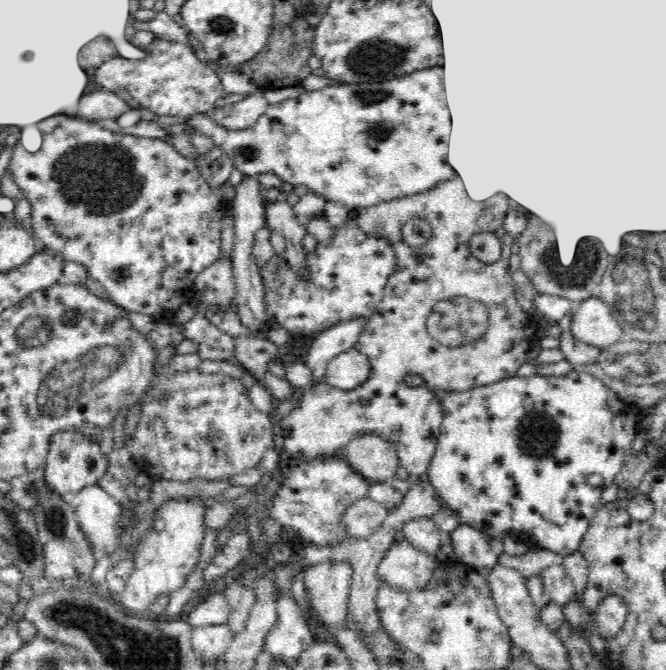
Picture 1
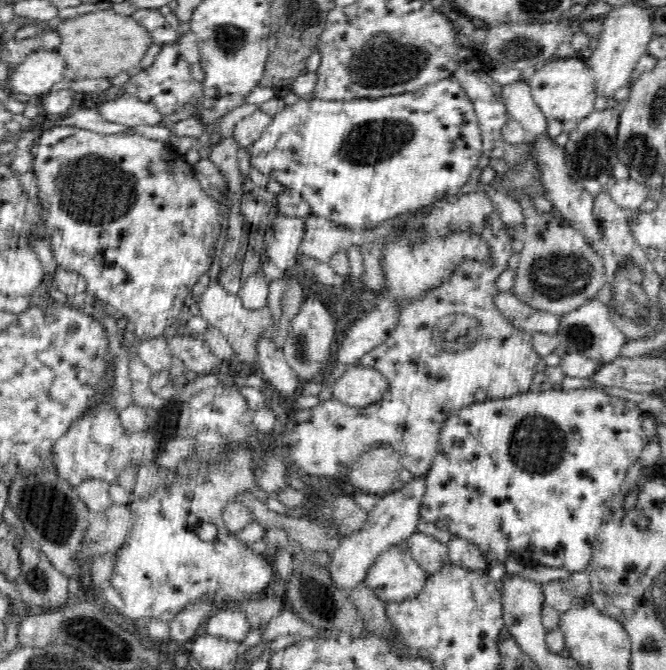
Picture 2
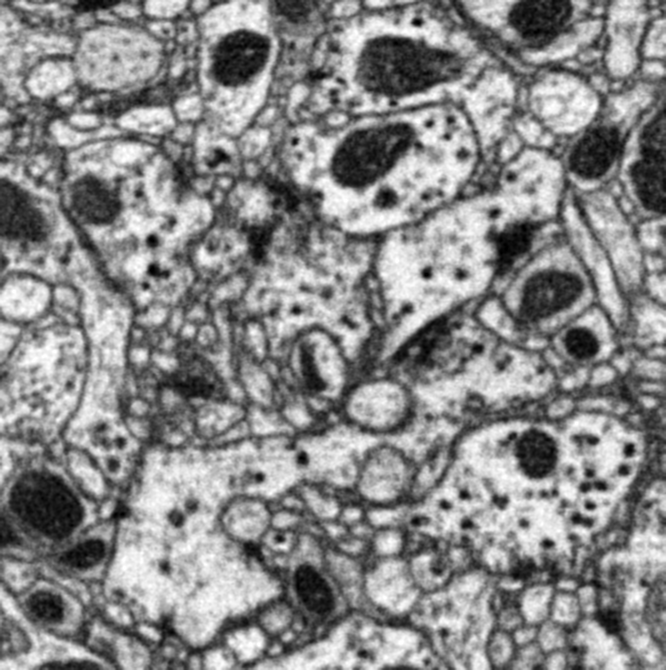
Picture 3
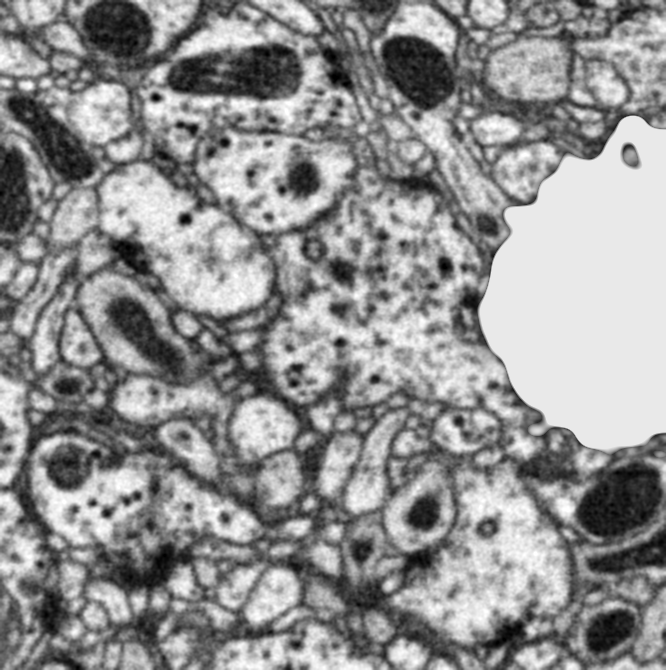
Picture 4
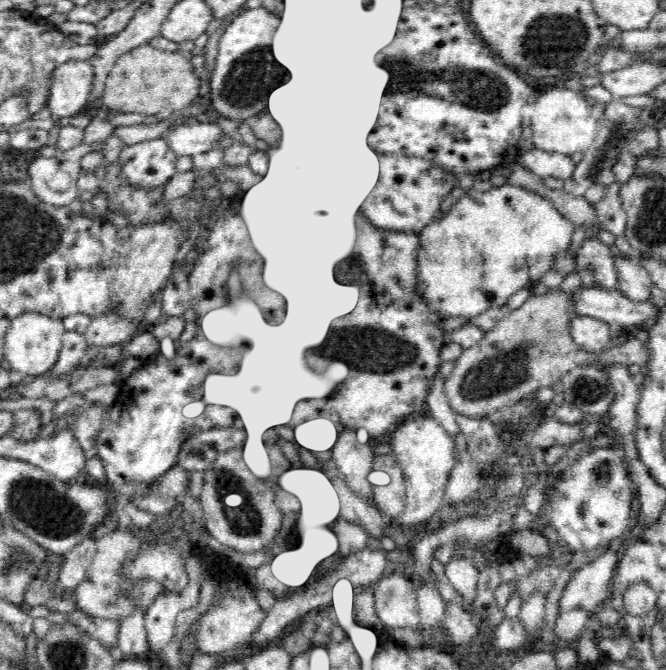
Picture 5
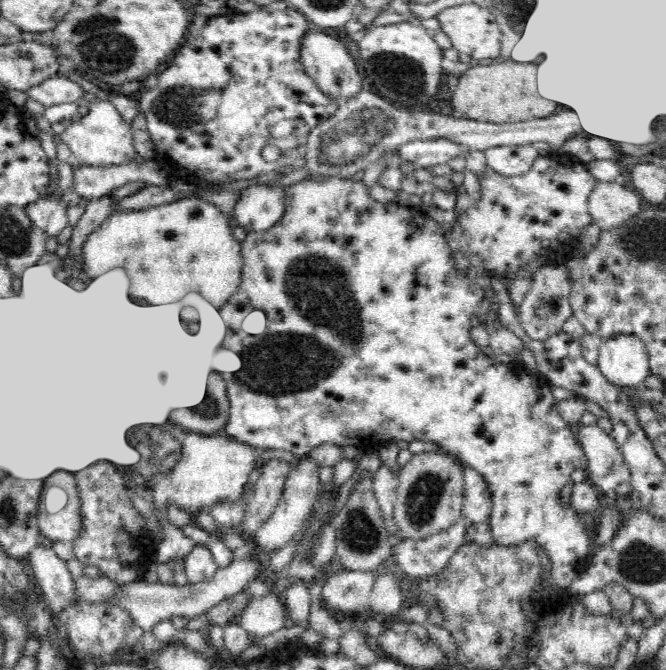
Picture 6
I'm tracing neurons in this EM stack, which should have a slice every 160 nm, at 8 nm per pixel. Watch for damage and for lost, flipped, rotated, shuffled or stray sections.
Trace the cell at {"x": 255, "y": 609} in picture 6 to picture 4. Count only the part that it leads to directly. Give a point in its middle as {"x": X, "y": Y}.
{"x": 278, "y": 588}

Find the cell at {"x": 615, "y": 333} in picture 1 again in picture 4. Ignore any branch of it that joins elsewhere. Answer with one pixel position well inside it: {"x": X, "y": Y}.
{"x": 77, "y": 347}

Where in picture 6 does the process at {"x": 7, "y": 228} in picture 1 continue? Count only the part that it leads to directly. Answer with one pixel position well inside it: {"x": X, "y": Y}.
{"x": 621, "y": 359}

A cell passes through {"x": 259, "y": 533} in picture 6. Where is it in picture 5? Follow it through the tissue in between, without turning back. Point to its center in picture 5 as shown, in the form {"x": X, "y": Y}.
{"x": 353, "y": 455}

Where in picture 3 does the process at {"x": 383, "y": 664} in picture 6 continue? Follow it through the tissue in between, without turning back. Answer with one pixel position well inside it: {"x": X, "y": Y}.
{"x": 249, "y": 642}

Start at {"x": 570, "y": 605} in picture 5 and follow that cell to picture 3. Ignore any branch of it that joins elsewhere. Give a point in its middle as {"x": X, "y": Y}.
{"x": 534, "y": 602}

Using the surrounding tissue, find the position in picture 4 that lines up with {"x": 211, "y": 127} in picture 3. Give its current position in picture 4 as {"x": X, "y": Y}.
{"x": 454, "y": 127}

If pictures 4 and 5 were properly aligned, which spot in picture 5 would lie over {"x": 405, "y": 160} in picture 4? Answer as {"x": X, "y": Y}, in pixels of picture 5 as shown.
{"x": 260, "y": 160}

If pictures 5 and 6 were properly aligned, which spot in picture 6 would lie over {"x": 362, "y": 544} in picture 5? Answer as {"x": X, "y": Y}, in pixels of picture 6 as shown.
{"x": 303, "y": 544}

